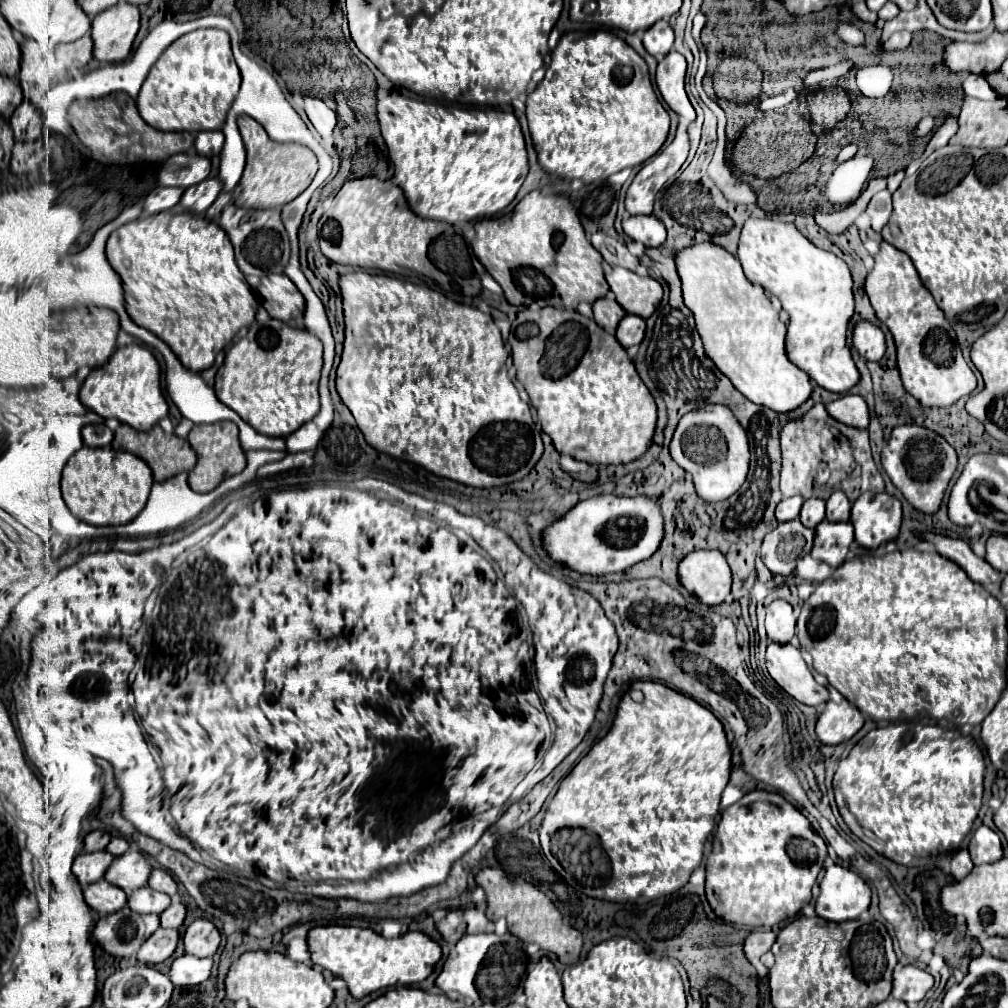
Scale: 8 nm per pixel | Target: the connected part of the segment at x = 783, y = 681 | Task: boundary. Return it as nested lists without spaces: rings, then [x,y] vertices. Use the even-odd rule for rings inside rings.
[[[770,643],[766,649],[766,669],[770,677],[796,701],[810,707],[820,707],[828,701],[828,689],[816,683],[794,645]]]

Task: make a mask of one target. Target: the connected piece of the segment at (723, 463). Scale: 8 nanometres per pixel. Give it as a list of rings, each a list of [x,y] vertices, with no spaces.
[[[718,405],[710,411],[690,411],[680,419],[670,443],[670,455],[694,477],[694,485],[704,501],[724,501],[734,495],[746,481],[750,465],[748,435],[744,427],[728,407]]]

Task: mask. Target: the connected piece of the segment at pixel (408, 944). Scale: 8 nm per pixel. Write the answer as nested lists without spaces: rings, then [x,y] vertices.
[[[344,925],[312,927],[308,933],[308,951],[314,965],[320,965],[346,981],[354,999],[362,999],[384,987],[420,983],[434,971],[434,965],[442,957],[440,945],[420,931],[410,931],[396,939],[384,939],[372,929]]]

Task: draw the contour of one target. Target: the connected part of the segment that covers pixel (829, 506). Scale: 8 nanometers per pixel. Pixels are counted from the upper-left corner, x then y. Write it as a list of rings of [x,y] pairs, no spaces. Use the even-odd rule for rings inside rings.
[[[836,491],[828,501],[826,501],[826,519],[832,523],[838,521],[848,521],[850,519],[850,509],[852,503],[844,495],[844,491]]]

